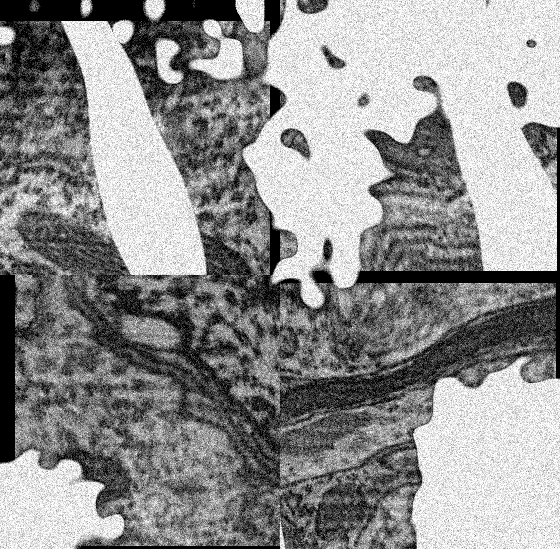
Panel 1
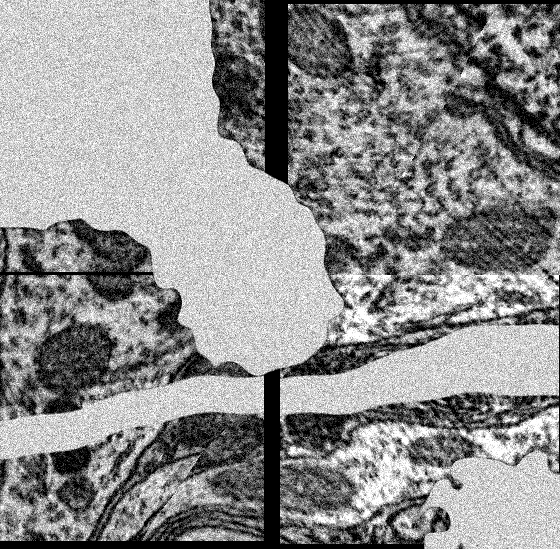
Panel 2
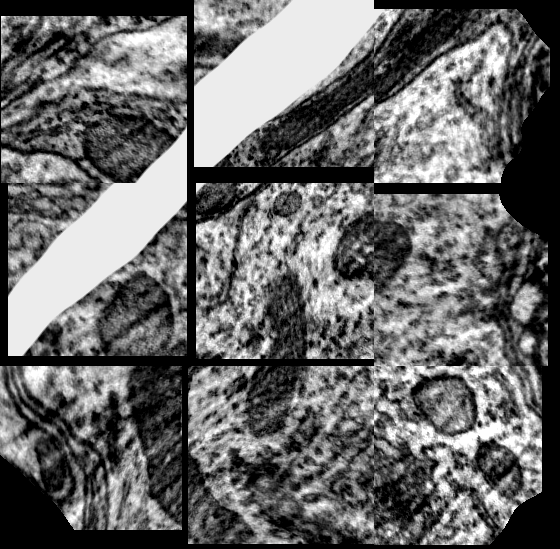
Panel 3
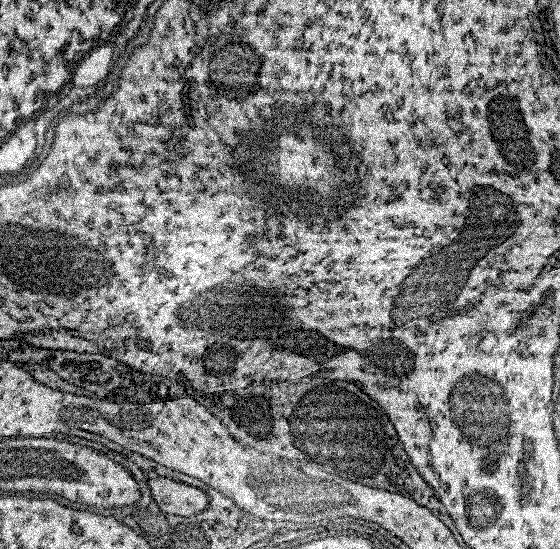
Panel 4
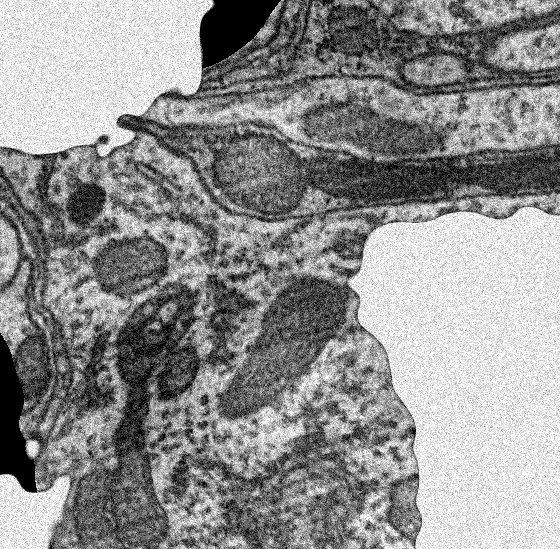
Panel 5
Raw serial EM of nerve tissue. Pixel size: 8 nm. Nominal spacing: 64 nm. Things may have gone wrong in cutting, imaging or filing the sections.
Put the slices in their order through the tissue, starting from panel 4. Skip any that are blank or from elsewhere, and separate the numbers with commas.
4, 2, 5, 1, 3

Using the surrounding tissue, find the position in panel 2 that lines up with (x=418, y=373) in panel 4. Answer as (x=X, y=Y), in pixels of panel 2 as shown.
(x=145, y=330)

